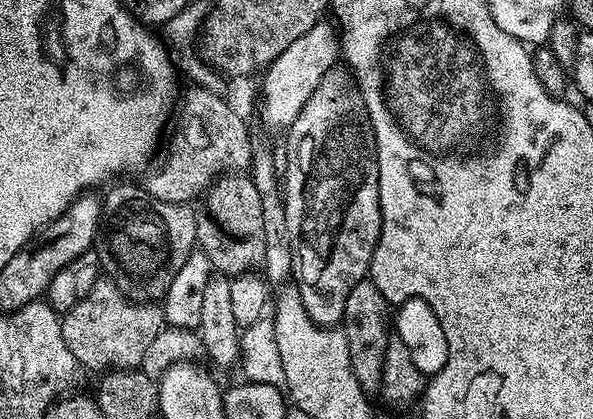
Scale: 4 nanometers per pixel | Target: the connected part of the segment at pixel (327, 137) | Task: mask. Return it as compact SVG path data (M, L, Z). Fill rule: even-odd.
M344 67L328 69L326 75L322 75L322 83L314 87L314 95L310 95L302 111L298 111L298 119L294 119L287 129L284 161L282 157L282 200L295 261L294 288L300 293L302 307L306 307L310 319L314 319L316 325L329 327L343 322L346 295L350 295L355 285L369 276L374 247L382 227L378 167L373 150L364 146L363 131L356 126L355 104L351 72Z

